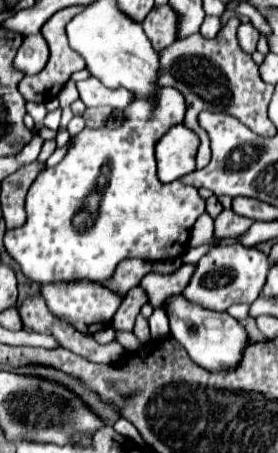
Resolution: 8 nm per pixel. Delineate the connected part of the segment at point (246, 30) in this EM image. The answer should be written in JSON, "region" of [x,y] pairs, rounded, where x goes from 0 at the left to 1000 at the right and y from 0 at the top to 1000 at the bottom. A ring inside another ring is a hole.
{"region":[[[881,49],[881,53],[867,53],[860,57],[860,66],[853,66],[853,79],[860,79],[860,97],[867,97],[867,106],[881,110],[881,115],[917,115],[917,106],[924,106],[924,88],[932,88],[932,66],[917,66],[917,57],[903,57],[903,49]]]}

